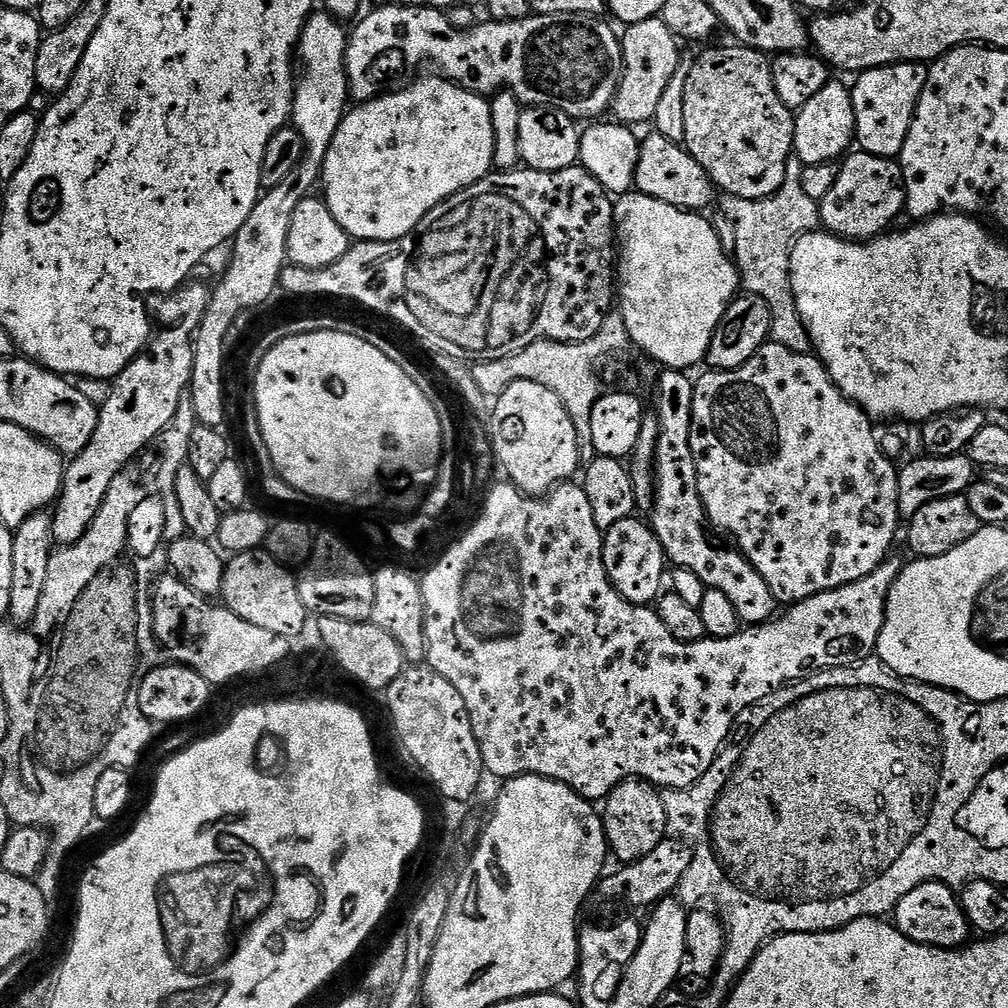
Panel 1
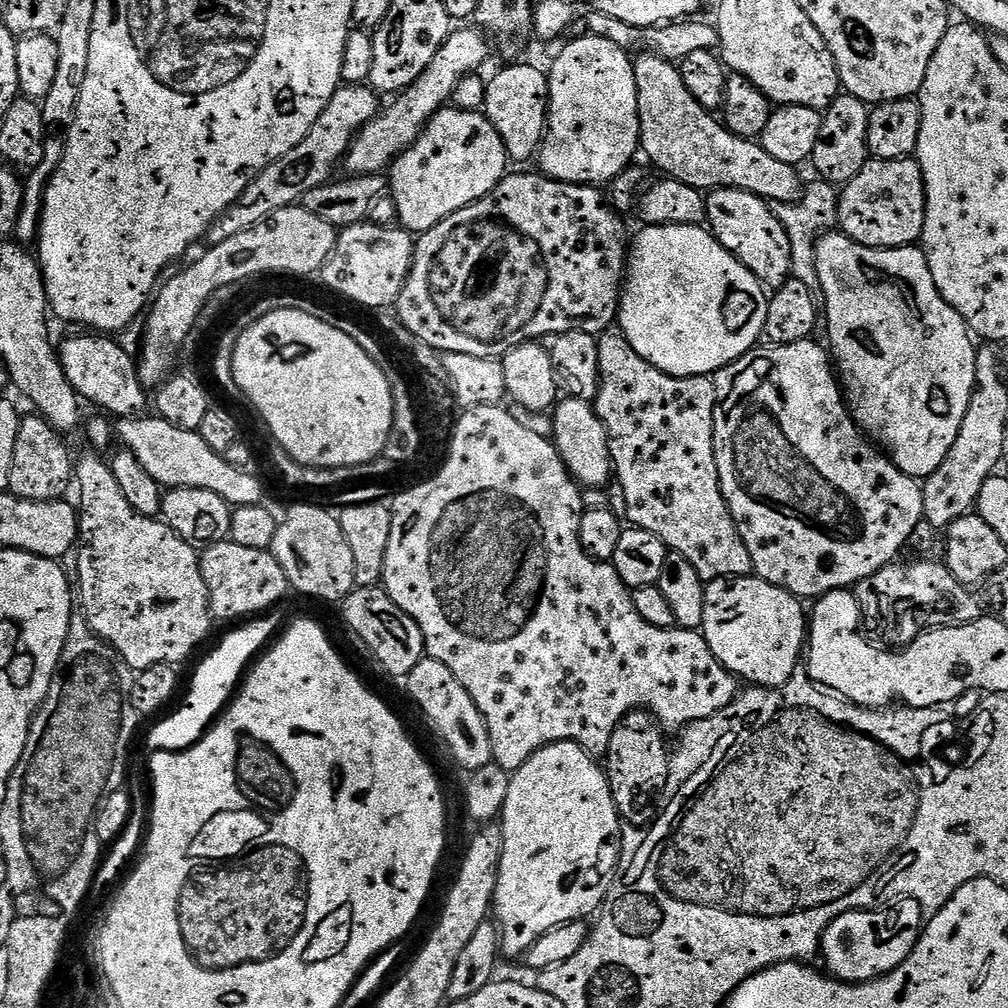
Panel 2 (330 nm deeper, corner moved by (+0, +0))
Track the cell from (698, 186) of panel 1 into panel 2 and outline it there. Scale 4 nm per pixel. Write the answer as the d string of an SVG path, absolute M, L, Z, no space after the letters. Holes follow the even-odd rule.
M714 188L706 196L706 221L716 241L725 248L765 289L781 288L792 276L790 238L777 218L773 205L760 196L737 188Z

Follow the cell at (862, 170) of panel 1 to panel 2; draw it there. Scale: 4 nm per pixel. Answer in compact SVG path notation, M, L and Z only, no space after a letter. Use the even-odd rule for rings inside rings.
M905 158L903 160L877 160L869 159L866 166L862 166L862 170L858 170L858 174L854 174L854 178L850 178L850 182L843 185L839 189L840 201L836 207L836 218L838 221L839 231L849 236L854 242L858 242L862 246L870 246L871 248L907 248L915 245L919 241L922 230L924 229L924 211L926 210L926 202L924 201L924 183L922 182L922 170L915 159Z

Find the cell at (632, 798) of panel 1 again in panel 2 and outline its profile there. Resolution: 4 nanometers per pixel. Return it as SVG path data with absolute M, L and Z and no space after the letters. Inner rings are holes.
M637 710L628 712L622 718L622 722L614 730L610 738L610 746L606 757L606 771L608 773L608 785L614 798L614 806L620 811L621 821L632 823L632 826L647 826L656 819L658 815L658 804L656 799L665 795L668 786L668 762L670 759L670 748L664 745L665 729L656 723L656 717L649 712Z

